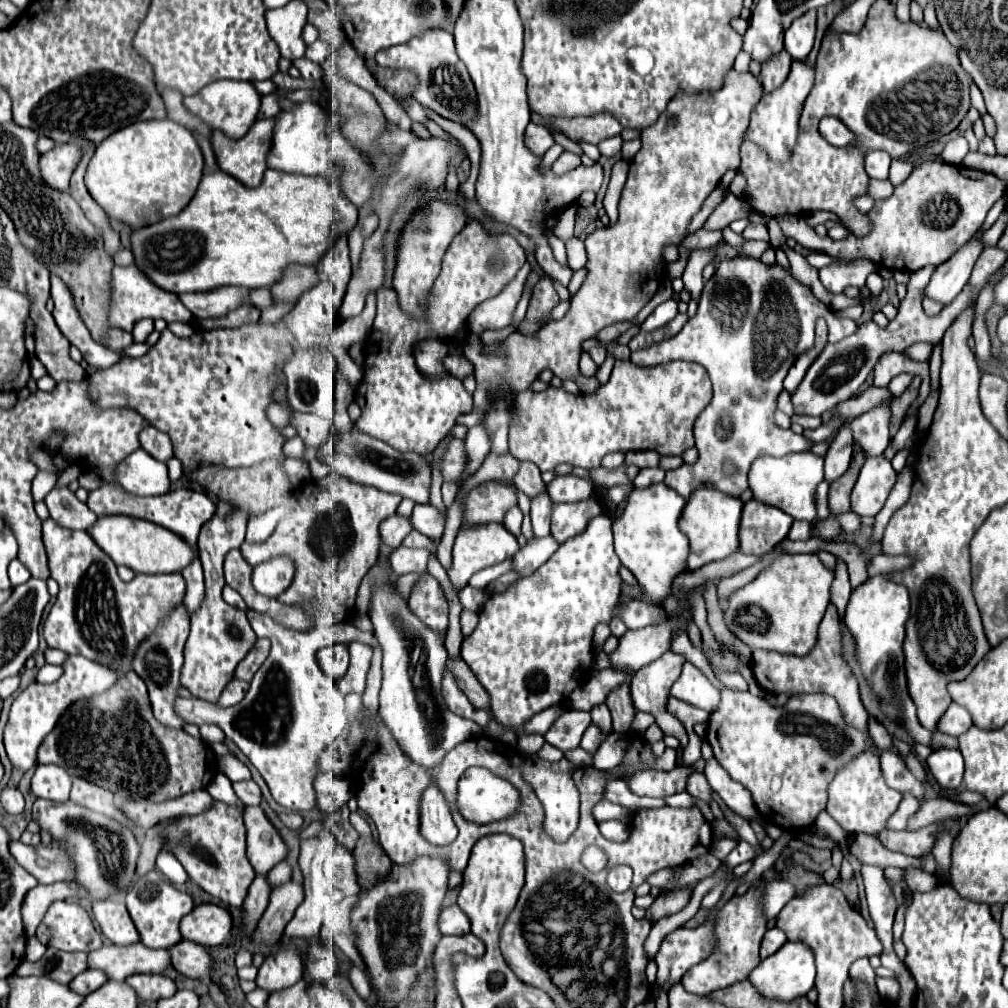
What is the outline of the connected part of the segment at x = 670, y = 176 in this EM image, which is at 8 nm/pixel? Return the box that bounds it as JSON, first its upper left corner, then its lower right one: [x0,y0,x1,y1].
[463,69,763,411]

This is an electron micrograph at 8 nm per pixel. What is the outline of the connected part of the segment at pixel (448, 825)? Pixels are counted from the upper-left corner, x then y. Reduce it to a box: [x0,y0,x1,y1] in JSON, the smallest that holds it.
[419,783,457,847]

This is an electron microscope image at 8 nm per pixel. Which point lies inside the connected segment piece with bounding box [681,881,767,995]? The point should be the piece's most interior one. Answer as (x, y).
(741, 925)

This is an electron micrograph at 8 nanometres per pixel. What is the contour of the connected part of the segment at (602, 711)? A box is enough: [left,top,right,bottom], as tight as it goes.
[591,703,611,733]

